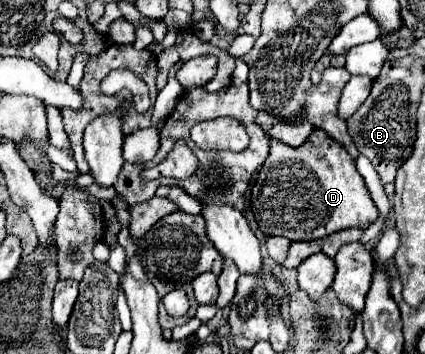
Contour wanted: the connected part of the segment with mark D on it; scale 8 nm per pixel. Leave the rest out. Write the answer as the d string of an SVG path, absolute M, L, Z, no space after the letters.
M313 129L299 149L271 137L267 161L251 189L251 211L265 235L281 235L291 241L323 239L349 227L367 229L379 217L365 181L355 169L355 159L323 129Z

